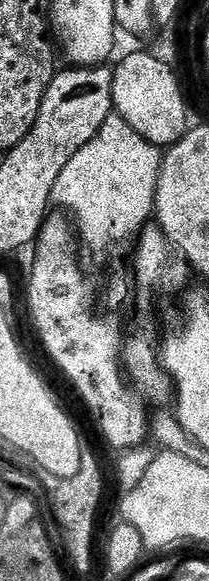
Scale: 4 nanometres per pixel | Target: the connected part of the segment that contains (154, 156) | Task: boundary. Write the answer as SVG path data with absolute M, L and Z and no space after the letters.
M113 113L103 122L95 138L83 146L79 153L63 166L62 173L55 180L52 203L72 216L82 249L97 260L105 259L109 253L127 243L129 245L140 235L154 217L155 194L159 186L163 152L156 144L147 142L135 134L121 115Z

